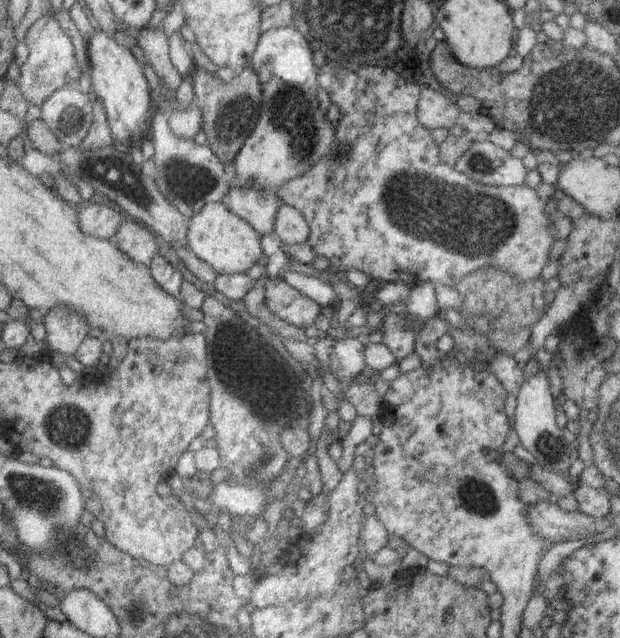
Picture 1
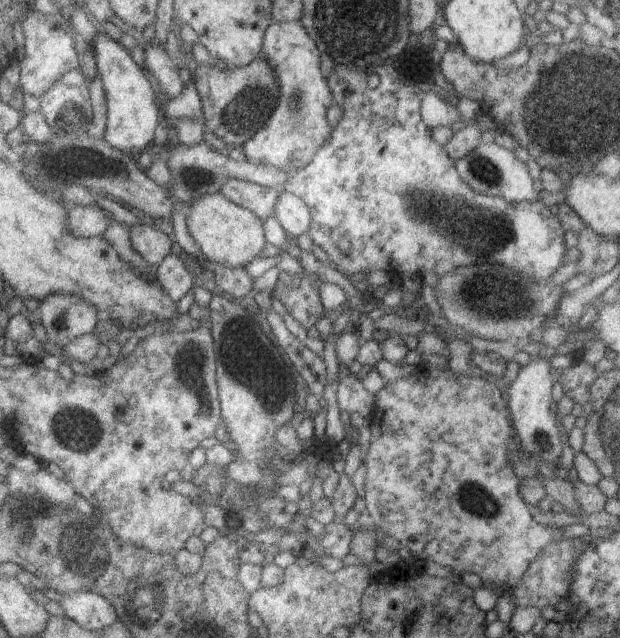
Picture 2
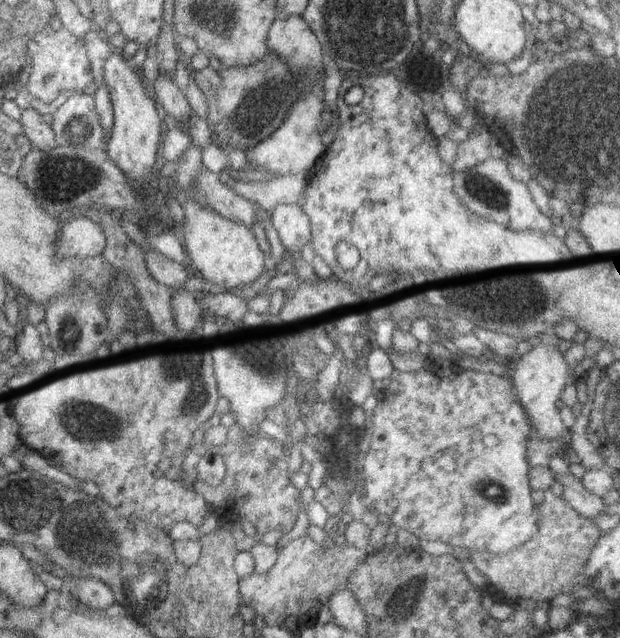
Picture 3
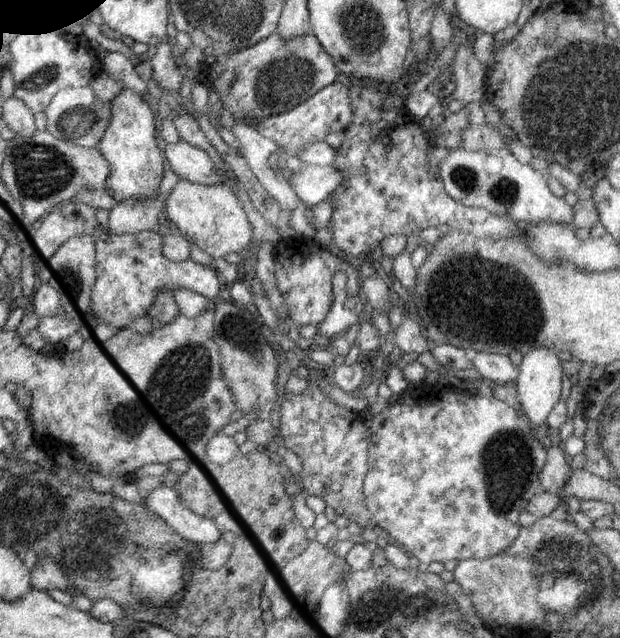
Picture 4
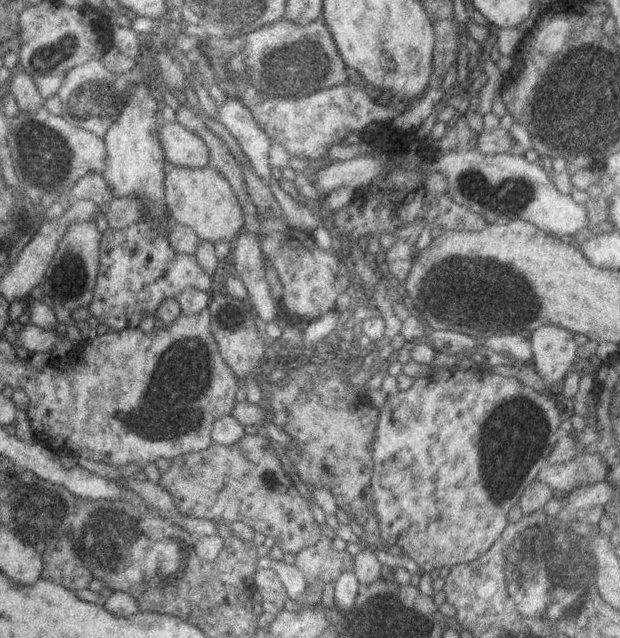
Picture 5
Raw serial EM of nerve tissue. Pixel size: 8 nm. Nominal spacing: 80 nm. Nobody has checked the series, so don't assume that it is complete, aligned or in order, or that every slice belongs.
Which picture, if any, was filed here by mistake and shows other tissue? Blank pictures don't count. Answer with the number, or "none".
none

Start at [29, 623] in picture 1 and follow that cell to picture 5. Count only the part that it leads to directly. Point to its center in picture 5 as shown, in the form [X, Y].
[23, 565]

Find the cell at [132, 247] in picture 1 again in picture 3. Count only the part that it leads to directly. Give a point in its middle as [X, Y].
[170, 273]

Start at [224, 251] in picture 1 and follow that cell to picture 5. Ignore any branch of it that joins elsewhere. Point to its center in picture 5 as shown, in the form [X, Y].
[203, 199]

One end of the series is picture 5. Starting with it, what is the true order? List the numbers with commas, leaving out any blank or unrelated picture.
5, 4, 3, 2, 1

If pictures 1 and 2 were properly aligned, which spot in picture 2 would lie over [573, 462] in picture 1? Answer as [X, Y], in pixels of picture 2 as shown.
[569, 460]

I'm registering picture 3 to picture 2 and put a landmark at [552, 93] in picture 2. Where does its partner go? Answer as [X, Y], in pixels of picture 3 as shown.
[556, 108]

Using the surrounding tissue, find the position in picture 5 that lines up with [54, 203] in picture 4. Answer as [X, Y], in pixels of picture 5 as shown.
[57, 198]

